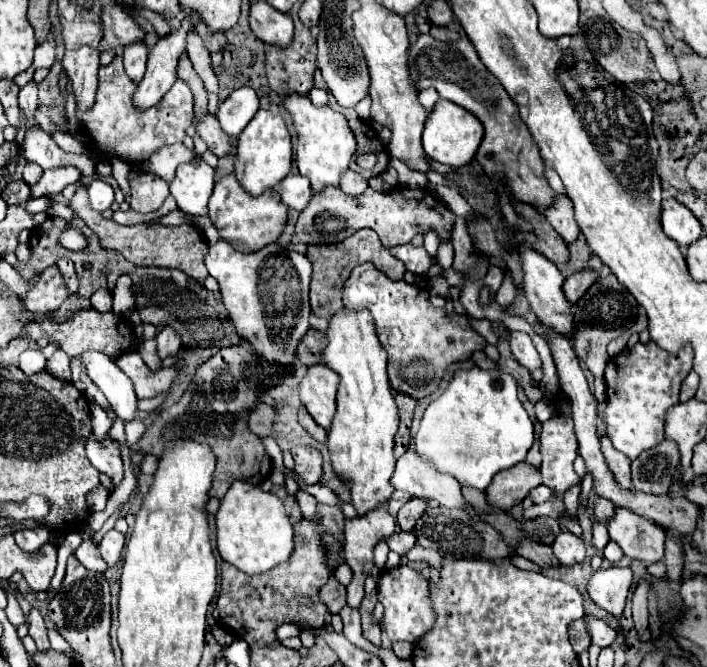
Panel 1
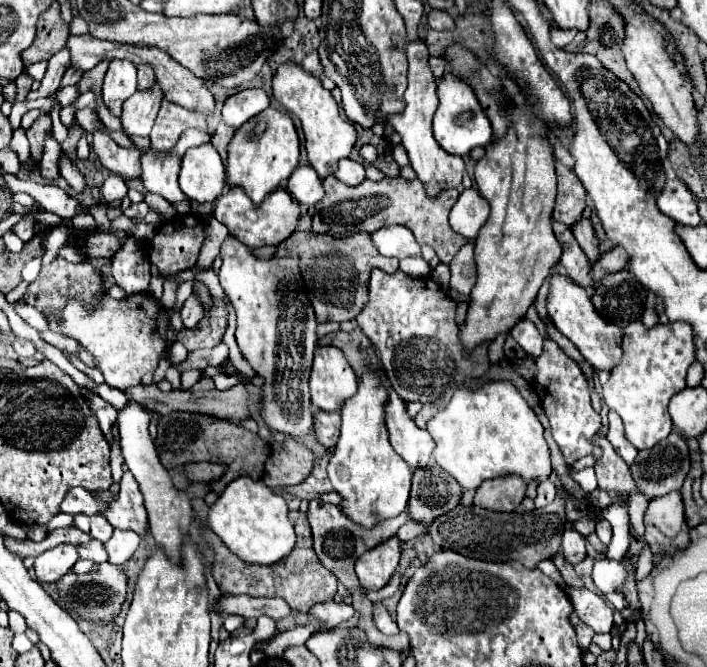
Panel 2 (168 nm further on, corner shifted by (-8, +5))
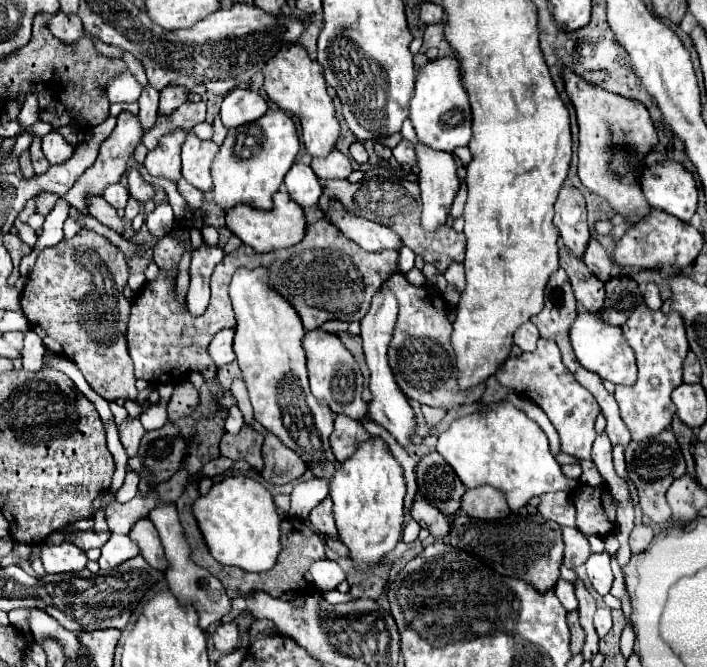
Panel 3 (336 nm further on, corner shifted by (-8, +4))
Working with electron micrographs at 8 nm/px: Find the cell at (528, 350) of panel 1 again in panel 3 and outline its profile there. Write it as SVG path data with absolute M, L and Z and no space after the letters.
M524 322L514 334L514 344L518 344L524 352L532 352L536 348L538 338L540 338L538 328L532 322Z

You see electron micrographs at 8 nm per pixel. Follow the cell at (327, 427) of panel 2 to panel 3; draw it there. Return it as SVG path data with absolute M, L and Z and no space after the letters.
M336 416L330 442L338 462L348 460L354 448L358 448L362 440L370 440L370 434L364 430L364 426L358 420L352 420L348 416Z

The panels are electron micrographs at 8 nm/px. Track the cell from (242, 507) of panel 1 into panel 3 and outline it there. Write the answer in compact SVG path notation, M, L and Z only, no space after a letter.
M238 474L238 476L228 476L222 482L212 484L208 494L198 496L194 500L194 518L198 520L198 528L206 540L206 546L210 548L210 554L220 564L238 566L248 572L264 572L276 564L276 558L280 554L280 528L278 528L280 516L276 514L272 494L254 478Z

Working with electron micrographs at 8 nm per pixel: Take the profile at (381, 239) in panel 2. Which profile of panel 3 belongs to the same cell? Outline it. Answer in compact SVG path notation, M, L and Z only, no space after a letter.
M330 204L328 218L338 230L342 230L350 240L354 240L364 250L370 250L370 252L376 252L382 248L396 250L402 246L398 234L392 228L372 220L362 220L362 216L350 216L348 212L342 212L338 204Z

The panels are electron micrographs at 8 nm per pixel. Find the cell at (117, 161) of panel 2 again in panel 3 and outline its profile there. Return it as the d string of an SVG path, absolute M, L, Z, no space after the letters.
M130 168L128 174L128 188L130 188L130 196L134 196L138 202L146 202L154 198L154 188L140 176L140 172L136 168Z

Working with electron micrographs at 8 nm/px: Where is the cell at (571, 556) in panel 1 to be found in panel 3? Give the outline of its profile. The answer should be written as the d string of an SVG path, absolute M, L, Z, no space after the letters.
M562 528L562 538L564 538L564 566L566 568L578 568L582 566L590 552L590 542L578 528Z

